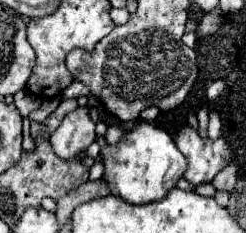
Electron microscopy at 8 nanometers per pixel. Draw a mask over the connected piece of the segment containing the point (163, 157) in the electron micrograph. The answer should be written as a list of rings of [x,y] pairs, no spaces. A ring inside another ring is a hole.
[[[138,123],[122,141],[104,147],[102,159],[106,167],[104,179],[124,201],[134,205],[160,201],[160,197],[166,197],[166,193],[176,187],[178,179],[186,171],[186,157],[174,145],[174,139],[164,129],[150,123]]]

